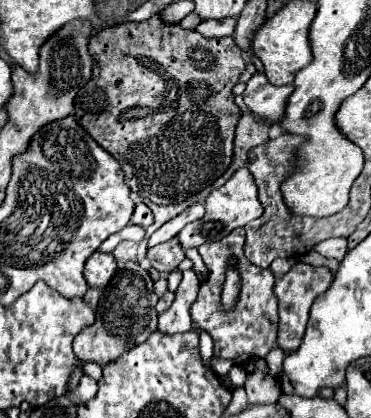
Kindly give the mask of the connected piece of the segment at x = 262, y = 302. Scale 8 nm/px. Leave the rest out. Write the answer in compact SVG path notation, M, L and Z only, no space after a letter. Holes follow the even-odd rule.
M236 228L232 230L226 238L202 244L198 248L206 268L208 268L208 278L206 282L200 284L200 292L196 302L192 304L192 320L194 324L208 332L214 340L214 354L222 360L230 358L238 366L248 366L254 358L264 358L272 346L276 344L276 328L278 328L278 298L274 294L274 274L272 270L264 270L254 266L246 256L244 256L244 230ZM228 258L238 258L238 268L242 274L242 290L240 290L240 300L238 308L232 314L224 314L218 310L218 288L224 282L224 262Z

